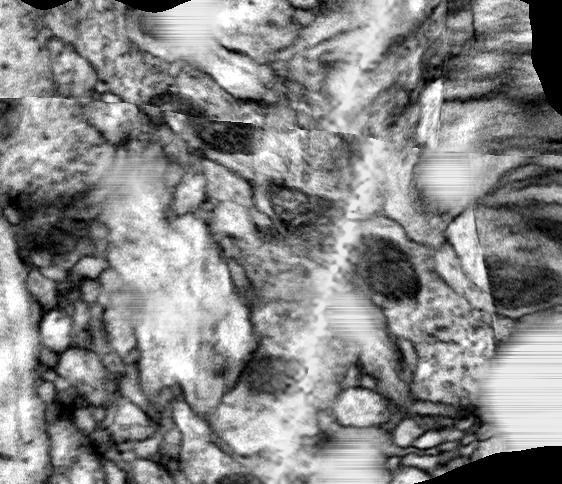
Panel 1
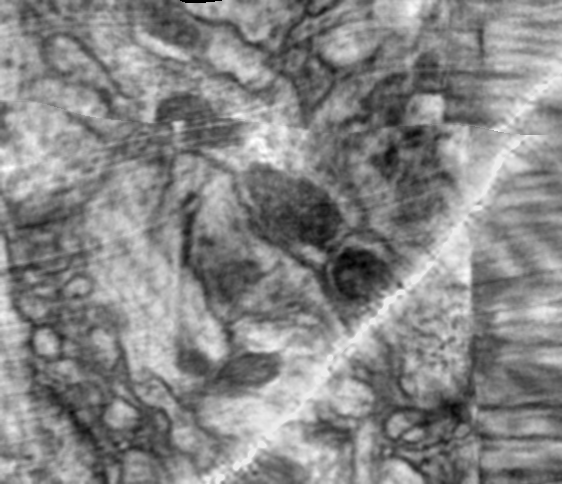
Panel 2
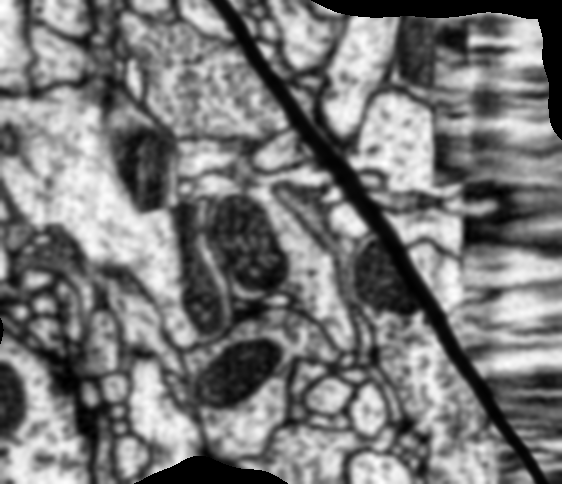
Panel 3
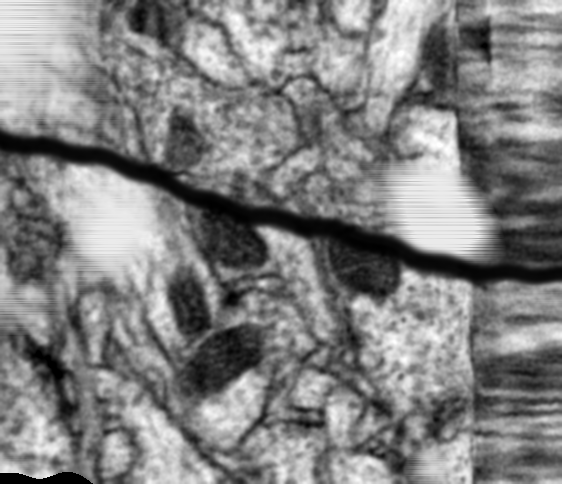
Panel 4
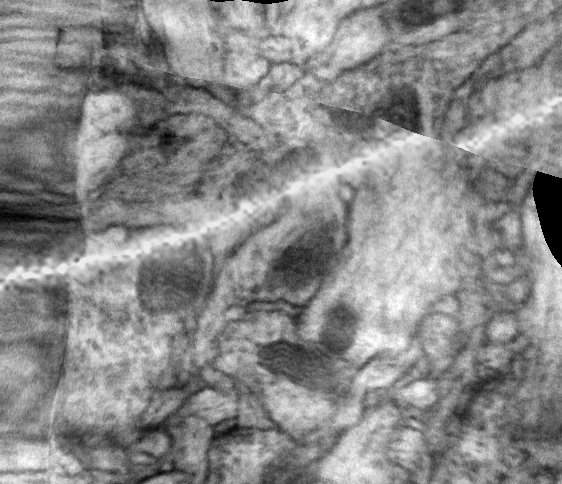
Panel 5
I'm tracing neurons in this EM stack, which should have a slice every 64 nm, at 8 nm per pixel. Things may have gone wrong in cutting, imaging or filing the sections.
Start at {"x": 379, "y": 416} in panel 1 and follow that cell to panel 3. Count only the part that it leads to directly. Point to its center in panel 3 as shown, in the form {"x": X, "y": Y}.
{"x": 331, "y": 396}

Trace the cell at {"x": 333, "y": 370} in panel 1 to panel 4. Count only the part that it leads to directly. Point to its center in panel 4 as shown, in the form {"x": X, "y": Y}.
{"x": 226, "y": 377}

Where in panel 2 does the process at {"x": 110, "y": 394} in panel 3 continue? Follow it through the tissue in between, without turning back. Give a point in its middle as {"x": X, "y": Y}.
{"x": 121, "y": 416}

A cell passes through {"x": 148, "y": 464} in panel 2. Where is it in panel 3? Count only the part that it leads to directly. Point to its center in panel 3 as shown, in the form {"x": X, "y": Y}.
{"x": 133, "y": 455}

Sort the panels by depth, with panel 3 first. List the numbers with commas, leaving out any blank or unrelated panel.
3, 4, 5, 2, 1

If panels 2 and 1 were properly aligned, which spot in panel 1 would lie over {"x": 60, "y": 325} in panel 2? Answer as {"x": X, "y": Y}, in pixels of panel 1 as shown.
{"x": 69, "y": 308}

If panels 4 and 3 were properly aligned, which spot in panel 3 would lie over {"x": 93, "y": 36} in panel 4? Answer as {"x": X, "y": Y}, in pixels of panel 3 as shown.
{"x": 104, "y": 5}

